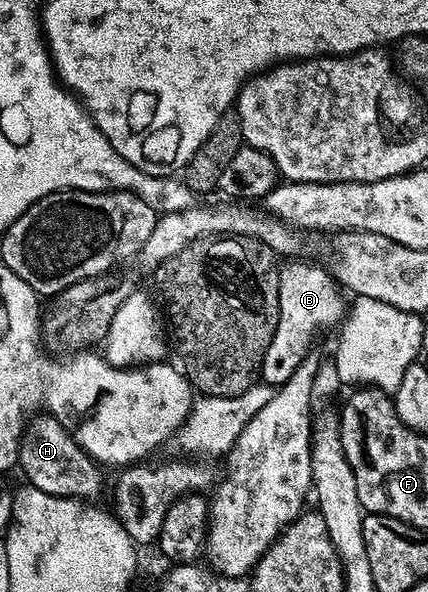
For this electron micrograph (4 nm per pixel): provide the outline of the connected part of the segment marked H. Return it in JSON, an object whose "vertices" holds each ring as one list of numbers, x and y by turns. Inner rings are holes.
{"vertices":[[39,412,24,427,19,444,18,467,25,474,26,483,53,496,95,500,103,490,100,463,90,458,73,440,68,430,53,415]]}

